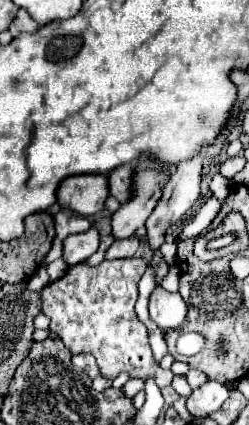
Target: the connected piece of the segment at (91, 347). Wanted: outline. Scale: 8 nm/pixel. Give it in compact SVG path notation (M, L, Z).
M140 257L114 261L104 259L96 267L86 263L72 265L62 279L52 281L42 289L42 311L52 319L50 331L56 333L74 355L94 355L102 377L116 379L120 373L128 373L142 381L154 379L162 389L172 383L174 375L172 371L162 371L162 367L154 361L148 345L148 331L134 313L138 281L144 269L146 261Z

